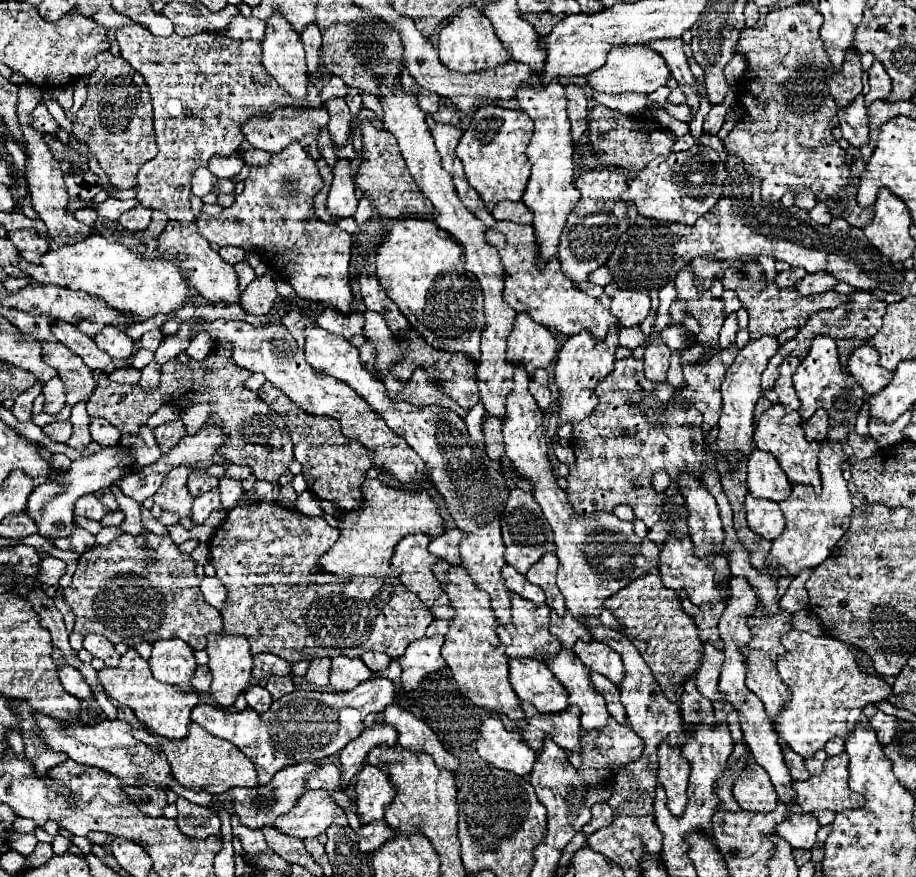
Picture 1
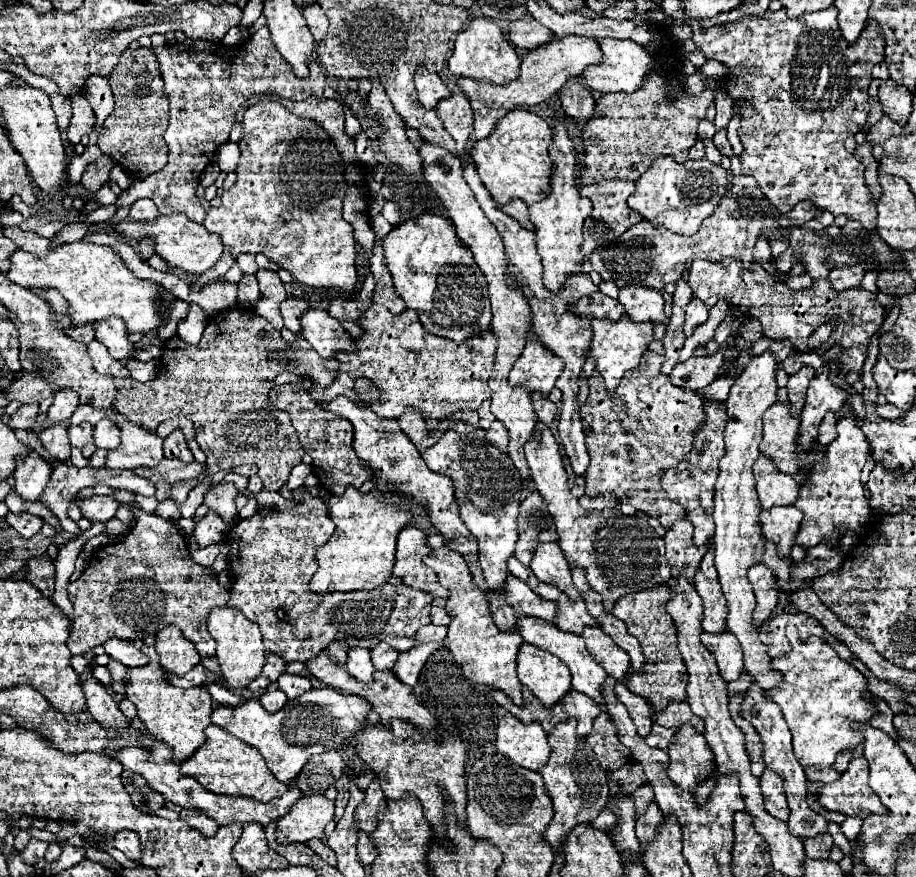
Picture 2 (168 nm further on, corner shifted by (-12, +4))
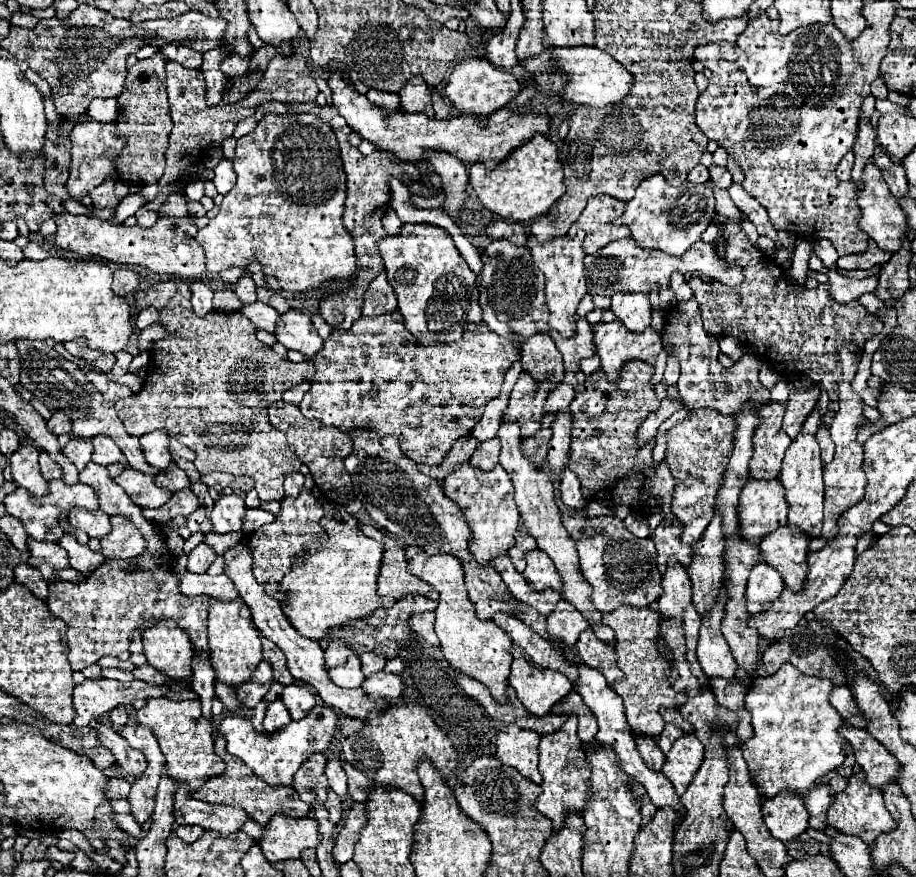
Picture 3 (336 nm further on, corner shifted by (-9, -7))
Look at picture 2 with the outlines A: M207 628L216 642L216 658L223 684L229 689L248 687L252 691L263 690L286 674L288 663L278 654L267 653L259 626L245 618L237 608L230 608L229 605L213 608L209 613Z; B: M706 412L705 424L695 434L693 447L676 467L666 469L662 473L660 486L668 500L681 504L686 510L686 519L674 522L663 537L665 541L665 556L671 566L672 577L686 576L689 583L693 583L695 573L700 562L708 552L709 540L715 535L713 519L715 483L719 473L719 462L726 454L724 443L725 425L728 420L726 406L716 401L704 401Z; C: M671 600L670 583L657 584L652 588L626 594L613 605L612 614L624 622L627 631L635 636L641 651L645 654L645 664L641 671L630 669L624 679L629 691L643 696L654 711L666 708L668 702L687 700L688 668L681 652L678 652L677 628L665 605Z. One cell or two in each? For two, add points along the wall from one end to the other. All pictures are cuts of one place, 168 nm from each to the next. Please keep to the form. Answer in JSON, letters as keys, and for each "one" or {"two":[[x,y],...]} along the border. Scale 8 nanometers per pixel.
{"A":{"two":[[268,653],[260,672],[248,686]]},"B":{"two":[[687,517],[693,526],[693,542],[698,545],[707,544]]},"C":"one"}

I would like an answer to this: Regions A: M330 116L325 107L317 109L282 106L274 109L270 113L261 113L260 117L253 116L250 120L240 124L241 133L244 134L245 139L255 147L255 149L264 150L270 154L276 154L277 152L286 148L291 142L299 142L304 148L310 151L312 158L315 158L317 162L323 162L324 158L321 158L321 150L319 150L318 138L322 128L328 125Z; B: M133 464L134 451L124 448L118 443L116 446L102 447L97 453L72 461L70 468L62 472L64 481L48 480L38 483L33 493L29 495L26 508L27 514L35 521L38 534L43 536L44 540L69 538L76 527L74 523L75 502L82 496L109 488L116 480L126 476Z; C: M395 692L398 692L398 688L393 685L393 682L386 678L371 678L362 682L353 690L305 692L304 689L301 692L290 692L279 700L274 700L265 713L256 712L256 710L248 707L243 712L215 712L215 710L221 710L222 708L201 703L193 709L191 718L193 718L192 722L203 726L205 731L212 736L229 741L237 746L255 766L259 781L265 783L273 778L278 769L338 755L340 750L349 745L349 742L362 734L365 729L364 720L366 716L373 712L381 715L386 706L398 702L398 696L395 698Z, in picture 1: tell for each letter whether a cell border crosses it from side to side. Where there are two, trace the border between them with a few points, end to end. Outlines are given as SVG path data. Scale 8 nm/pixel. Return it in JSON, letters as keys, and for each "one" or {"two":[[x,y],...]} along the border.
{"A":"one","B":"one","C":"one"}

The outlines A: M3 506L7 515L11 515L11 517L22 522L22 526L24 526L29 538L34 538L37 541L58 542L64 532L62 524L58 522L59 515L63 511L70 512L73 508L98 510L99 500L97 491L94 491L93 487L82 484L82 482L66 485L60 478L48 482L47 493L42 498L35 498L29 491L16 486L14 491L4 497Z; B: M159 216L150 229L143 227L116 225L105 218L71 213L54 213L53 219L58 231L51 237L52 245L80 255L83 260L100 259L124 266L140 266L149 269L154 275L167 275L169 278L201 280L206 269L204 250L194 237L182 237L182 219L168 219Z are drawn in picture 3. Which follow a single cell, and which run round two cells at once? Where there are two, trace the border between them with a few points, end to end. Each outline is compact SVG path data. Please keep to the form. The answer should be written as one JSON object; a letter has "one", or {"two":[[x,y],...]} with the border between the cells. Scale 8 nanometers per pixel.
{"A":"one","B":"one"}

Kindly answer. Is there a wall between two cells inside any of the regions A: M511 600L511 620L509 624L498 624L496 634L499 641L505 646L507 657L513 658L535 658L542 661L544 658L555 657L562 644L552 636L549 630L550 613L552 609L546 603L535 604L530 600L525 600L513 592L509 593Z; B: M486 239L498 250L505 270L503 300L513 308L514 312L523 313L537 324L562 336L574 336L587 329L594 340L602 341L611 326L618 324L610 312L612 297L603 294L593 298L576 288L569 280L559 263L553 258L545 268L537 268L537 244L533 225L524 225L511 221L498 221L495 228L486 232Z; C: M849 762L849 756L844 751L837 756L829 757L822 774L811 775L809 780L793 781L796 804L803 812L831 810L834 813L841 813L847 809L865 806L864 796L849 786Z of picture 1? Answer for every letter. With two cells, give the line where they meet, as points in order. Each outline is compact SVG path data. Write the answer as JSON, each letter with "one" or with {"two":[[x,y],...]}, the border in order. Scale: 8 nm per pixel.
{"A":"one","B":"one","C":"one"}

